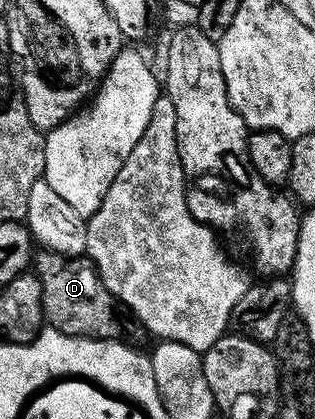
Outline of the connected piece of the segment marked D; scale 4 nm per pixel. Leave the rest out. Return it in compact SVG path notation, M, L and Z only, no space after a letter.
M39 248L32 258L32 272L40 279L42 319L49 328L69 337L125 341L135 347L141 346L142 340L147 340L148 334L142 328L142 322L123 312L118 298L112 295L112 291L108 291L108 287L100 279L93 261L85 256L69 257Z

